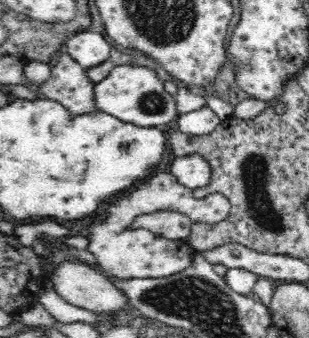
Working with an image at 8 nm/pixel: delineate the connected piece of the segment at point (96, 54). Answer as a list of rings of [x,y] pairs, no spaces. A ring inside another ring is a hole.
[[[78,33],[66,43],[68,54],[83,69],[91,69],[109,59],[111,45],[99,33]]]

